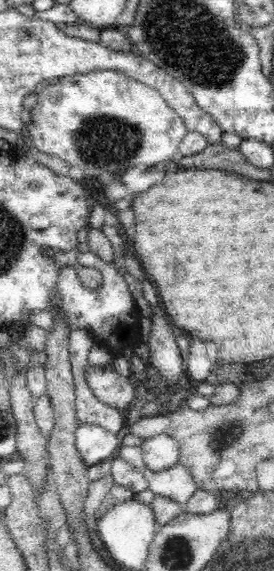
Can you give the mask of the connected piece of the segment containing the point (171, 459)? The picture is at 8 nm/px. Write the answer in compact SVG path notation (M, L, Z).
M167 435L145 439L141 445L143 463L151 471L163 471L177 463L180 456L178 441Z

